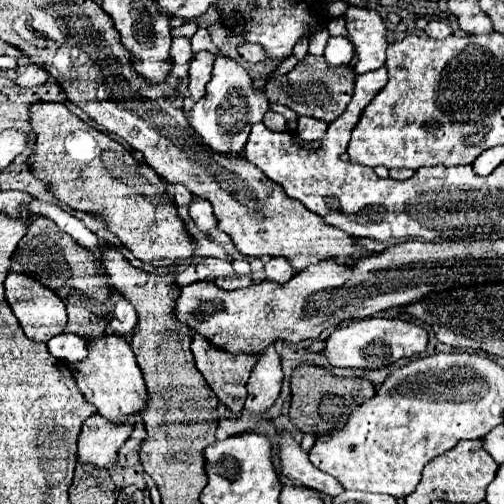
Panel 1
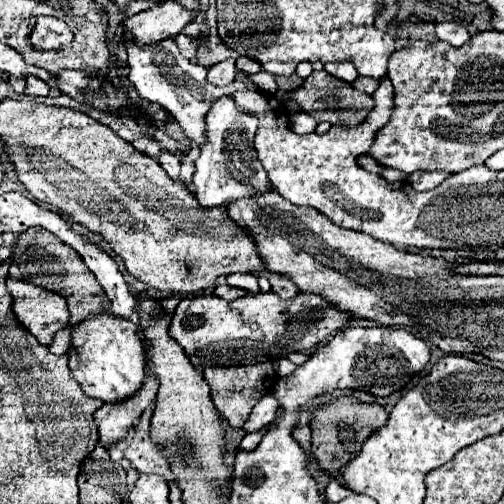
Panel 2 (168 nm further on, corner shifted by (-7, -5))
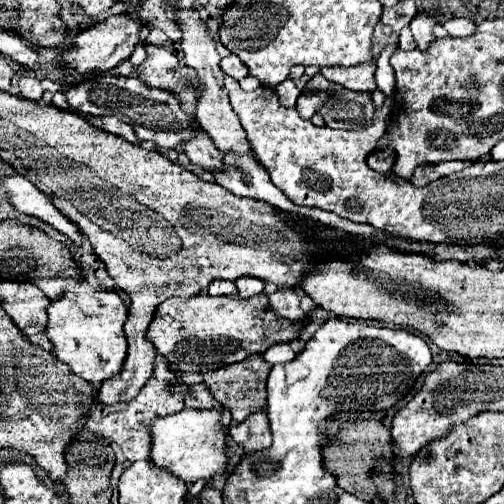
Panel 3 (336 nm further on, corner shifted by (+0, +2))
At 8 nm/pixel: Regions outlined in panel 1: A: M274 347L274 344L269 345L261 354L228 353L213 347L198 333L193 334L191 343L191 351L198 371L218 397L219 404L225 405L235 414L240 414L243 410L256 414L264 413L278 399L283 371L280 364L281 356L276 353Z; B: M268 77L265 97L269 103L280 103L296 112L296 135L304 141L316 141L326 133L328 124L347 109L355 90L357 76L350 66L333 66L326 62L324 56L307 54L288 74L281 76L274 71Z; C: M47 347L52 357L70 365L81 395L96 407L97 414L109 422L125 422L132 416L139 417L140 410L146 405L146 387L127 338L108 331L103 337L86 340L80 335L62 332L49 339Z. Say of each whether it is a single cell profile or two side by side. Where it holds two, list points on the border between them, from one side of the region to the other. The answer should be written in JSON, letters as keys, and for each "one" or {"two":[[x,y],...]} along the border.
{"A":{"two":[[261,354],[251,369],[245,384],[245,409]]},"B":{"two":[[298,116],[307,115],[315,117],[327,124]]},"C":{"two":[[87,340],[85,342],[87,355],[82,360],[70,365]]}}

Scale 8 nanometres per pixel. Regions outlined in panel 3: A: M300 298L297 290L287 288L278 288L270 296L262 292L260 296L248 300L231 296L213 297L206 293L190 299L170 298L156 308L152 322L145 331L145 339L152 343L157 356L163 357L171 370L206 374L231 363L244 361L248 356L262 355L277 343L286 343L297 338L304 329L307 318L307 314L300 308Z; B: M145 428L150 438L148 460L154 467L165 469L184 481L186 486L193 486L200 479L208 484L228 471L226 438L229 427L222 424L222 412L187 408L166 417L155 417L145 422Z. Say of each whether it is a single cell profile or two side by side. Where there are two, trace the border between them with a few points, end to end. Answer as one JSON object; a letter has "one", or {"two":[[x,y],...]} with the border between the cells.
{"A":{"two":[[269,296],[268,306],[278,316],[294,323],[304,322]]},"B":"one"}

